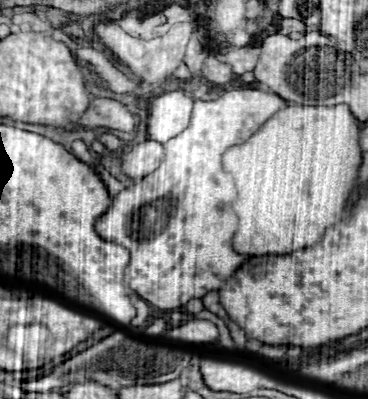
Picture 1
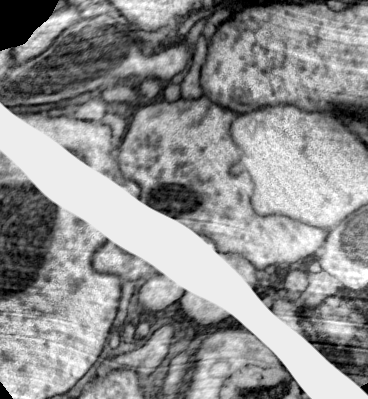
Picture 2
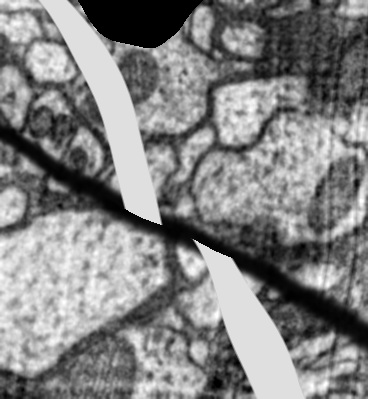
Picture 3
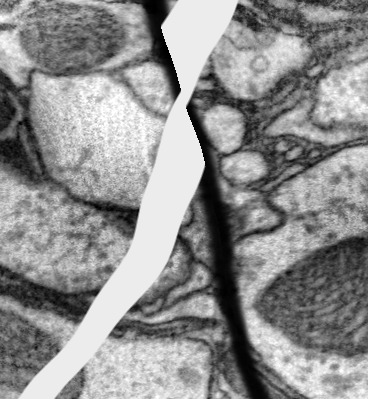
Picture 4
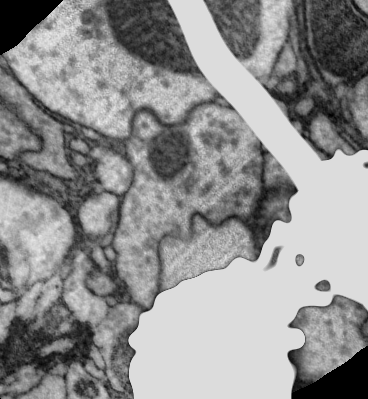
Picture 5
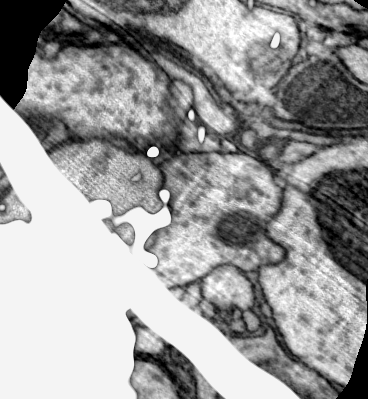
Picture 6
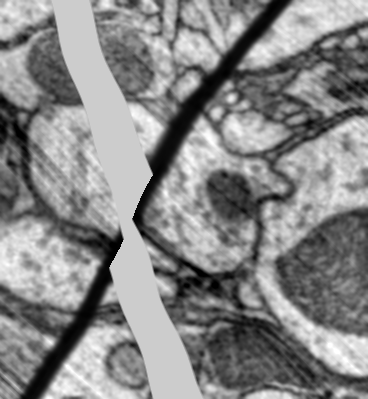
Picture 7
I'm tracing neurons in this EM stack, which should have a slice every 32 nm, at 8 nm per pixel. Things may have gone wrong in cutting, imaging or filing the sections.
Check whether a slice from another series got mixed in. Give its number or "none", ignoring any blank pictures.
3

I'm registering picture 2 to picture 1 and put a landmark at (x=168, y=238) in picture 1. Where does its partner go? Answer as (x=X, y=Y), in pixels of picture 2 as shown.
(x=179, y=176)

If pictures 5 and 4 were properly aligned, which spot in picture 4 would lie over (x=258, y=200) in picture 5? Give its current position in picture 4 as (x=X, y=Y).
(x=188, y=248)

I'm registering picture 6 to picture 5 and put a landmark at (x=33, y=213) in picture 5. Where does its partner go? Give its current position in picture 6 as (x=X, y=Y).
(x=155, y=398)

